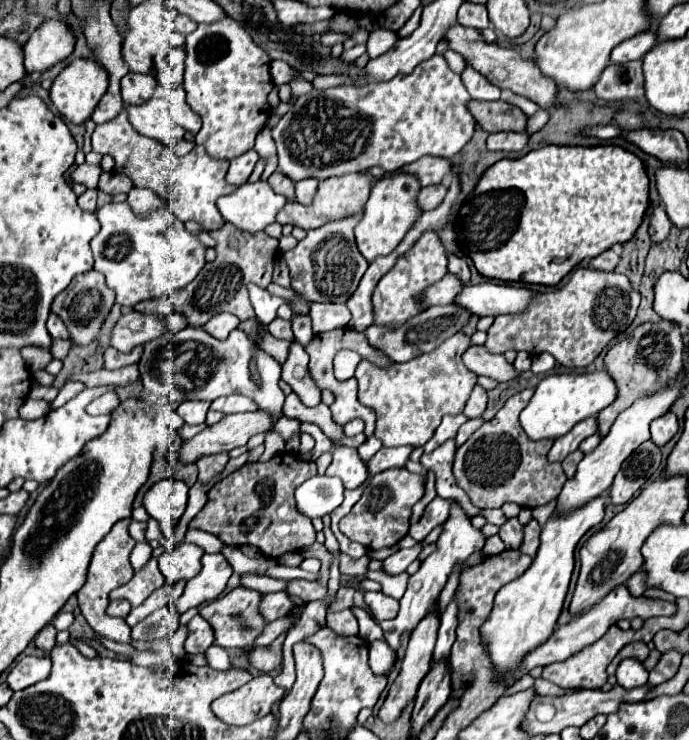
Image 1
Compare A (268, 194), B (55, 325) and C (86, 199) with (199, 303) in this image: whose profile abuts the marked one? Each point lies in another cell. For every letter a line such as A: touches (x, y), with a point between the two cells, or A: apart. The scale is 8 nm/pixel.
A: touches (243, 230)
B: apart
C: apart

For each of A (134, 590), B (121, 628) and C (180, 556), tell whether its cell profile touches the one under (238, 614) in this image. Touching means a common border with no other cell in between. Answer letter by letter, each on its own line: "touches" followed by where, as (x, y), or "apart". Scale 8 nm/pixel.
A: apart
B: apart
C: apart

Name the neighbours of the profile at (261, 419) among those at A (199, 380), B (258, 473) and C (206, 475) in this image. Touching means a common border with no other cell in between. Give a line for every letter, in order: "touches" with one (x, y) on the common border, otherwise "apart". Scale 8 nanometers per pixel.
A: touches (268, 411)
B: apart
C: touches (212, 454)

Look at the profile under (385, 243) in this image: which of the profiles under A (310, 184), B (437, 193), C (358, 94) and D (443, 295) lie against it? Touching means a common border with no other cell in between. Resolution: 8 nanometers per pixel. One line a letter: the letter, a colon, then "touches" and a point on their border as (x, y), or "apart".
A: apart
B: touches (418, 200)
C: touches (394, 170)
D: apart

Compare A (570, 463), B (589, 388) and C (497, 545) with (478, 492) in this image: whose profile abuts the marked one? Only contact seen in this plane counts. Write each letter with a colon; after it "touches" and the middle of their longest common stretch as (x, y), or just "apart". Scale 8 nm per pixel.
A: touches (563, 470)
B: touches (523, 428)
C: apart

